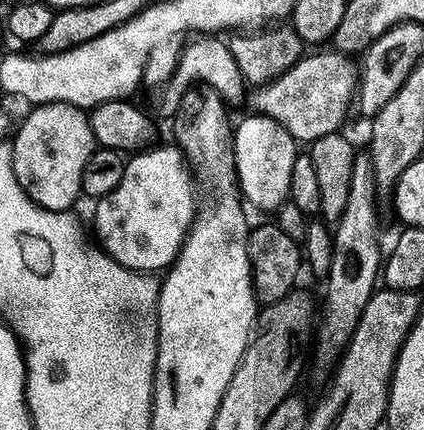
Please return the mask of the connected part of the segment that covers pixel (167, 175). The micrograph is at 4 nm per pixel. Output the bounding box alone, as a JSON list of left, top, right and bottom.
[94,146,197,274]

